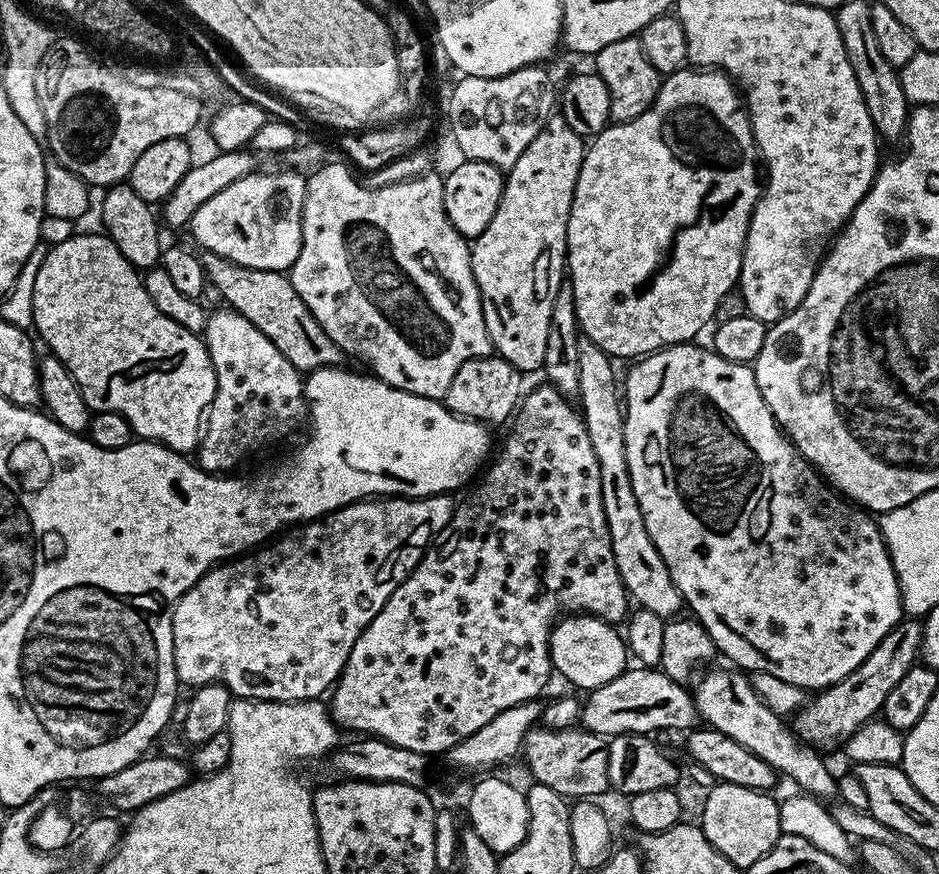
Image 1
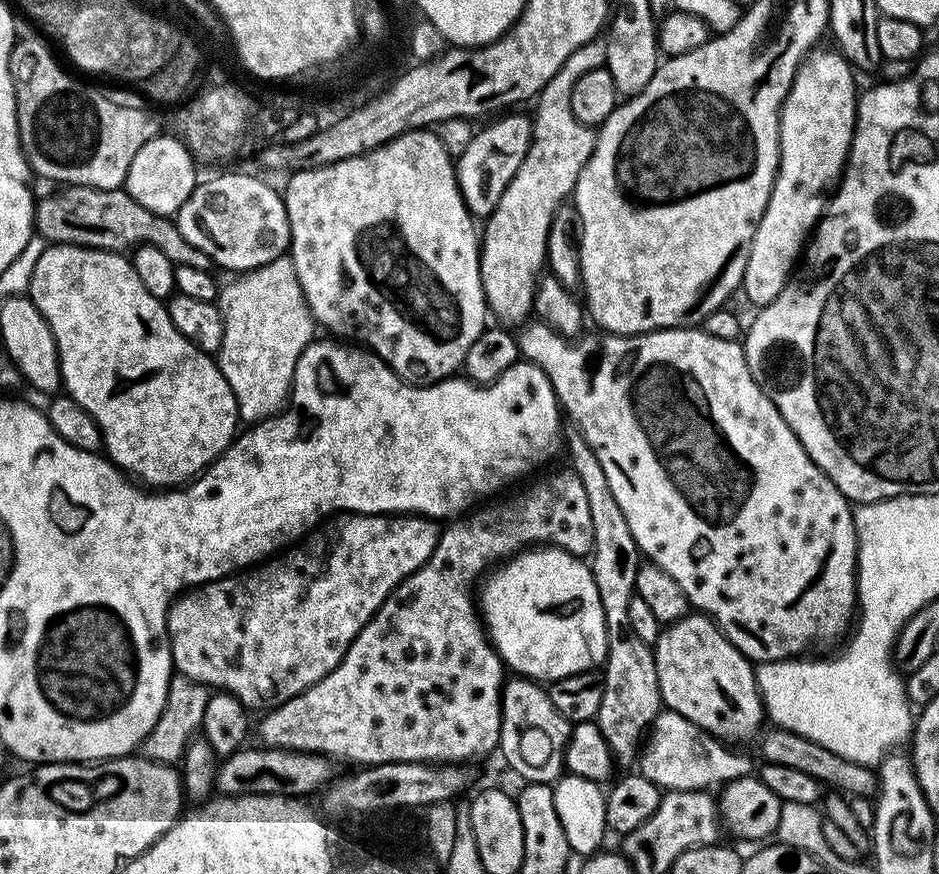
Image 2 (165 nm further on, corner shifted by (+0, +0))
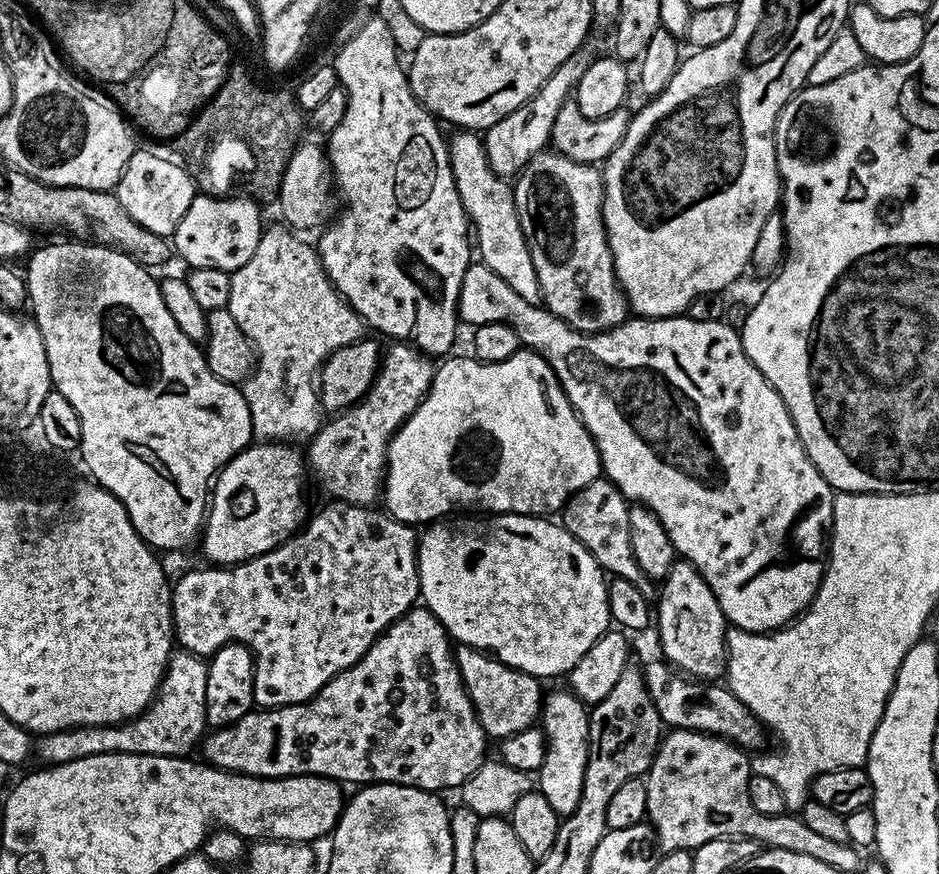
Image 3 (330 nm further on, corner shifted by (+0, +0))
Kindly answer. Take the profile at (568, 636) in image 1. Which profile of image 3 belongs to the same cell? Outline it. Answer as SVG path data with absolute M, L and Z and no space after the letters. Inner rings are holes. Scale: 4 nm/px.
M505 512L503 514L488 514L483 518L476 518L480 520L456 519L460 518L437 520L431 526L425 527L423 531L419 533L416 546L416 565L418 566L418 574L420 575L419 599L422 601L423 607L428 608L434 614L434 618L438 618L438 622L442 622L442 626L448 631L449 637L451 637L457 645L477 648L480 652L489 656L495 656L496 659L503 662L506 666L517 668L518 670L522 670L526 674L530 674L537 678L545 678L544 676L563 677L574 666L574 662L578 662L578 658L582 658L582 654L586 654L586 650L590 650L590 646L594 646L594 642L598 642L598 638L609 631L610 628L610 617L608 614L608 584L606 583L606 573L604 569L601 568L600 563L593 558L590 554L590 550L586 550L586 546L582 546L582 542L578 542L576 536L570 535L570 533L565 530L563 523L556 522L556 524L551 524L551 522L548 521L551 519L545 518L544 516L519 516L513 512Z

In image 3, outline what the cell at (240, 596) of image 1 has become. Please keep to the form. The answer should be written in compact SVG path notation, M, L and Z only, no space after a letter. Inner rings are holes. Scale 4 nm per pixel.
M332 500L312 521L309 519L285 544L279 544L274 550L232 567L204 566L208 568L196 568L193 572L186 573L180 581L172 584L172 627L179 647L185 652L193 652L195 656L210 658L223 644L244 644L252 649L256 662L254 698L261 709L285 708L287 704L305 704L307 700L311 700L326 682L357 664L376 637L385 632L399 616L405 616L417 603L420 595L420 575L416 565L417 529L413 525L396 520L388 515L387 511L375 512L376 510L372 506Z

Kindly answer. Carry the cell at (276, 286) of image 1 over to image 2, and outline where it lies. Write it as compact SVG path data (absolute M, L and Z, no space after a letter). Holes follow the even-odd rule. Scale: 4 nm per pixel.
M71 185L52 196L41 197L36 205L35 229L49 243L77 244L104 251L125 251L150 244L170 258L173 265L188 265L210 270L212 261L206 253L192 246L171 217L154 214L138 205L122 188L92 188Z

